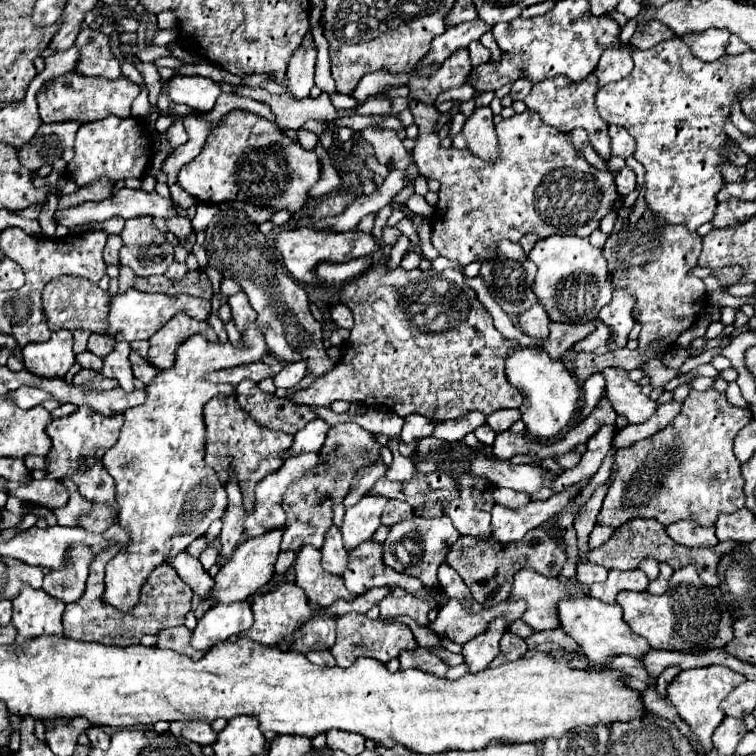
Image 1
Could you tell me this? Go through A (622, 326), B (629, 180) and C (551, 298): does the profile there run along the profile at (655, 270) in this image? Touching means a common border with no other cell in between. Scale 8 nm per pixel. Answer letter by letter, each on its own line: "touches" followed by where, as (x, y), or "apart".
A: touches (631, 296)
B: apart
C: touches (607, 268)

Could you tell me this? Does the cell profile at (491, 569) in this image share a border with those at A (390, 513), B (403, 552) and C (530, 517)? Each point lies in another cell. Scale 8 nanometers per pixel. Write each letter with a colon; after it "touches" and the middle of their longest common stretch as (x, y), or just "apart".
A: apart
B: touches (451, 548)
C: touches (518, 540)

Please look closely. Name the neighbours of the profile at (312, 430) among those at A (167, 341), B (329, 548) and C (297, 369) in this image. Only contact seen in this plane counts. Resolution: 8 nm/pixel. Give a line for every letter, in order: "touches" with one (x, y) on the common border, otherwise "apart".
A: apart
B: apart
C: apart

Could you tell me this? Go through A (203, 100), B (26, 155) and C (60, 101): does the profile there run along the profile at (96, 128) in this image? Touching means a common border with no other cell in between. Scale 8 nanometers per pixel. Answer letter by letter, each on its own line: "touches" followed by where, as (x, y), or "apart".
A: apart
B: touches (75, 135)
C: touches (107, 116)

